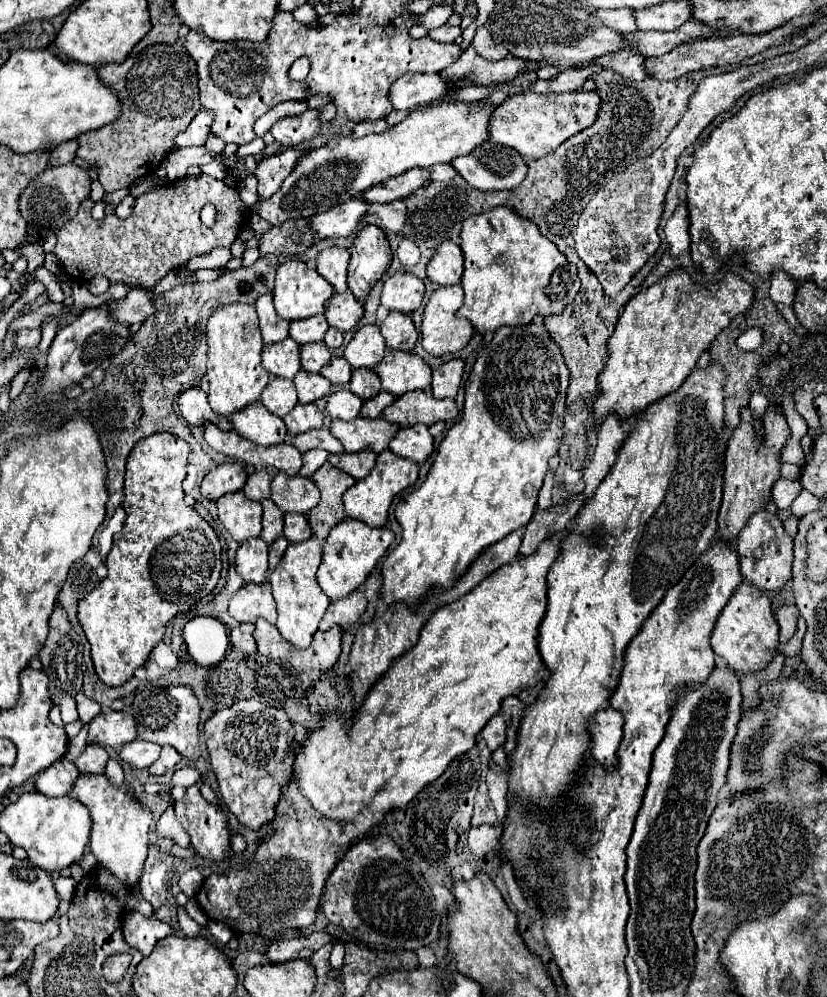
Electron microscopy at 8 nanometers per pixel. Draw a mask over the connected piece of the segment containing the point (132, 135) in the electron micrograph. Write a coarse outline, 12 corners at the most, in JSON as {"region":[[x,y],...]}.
{"region":[[195,61],[97,67],[121,117],[77,137],[105,193],[153,175],[199,113]]}

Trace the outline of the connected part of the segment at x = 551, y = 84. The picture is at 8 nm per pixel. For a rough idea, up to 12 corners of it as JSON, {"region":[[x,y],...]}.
{"region":[[599,67],[569,69],[555,79],[537,79],[521,93],[565,93],[583,85]]}

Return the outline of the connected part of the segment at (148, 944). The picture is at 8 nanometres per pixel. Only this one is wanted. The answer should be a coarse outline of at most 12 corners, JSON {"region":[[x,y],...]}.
{"region":[[129,911],[123,937],[145,957],[157,941],[177,933],[157,917]]}

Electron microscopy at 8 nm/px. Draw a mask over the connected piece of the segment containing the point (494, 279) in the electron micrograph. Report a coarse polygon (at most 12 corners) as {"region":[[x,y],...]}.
{"region":[[511,207],[461,227],[477,331],[557,315],[575,265]]}

